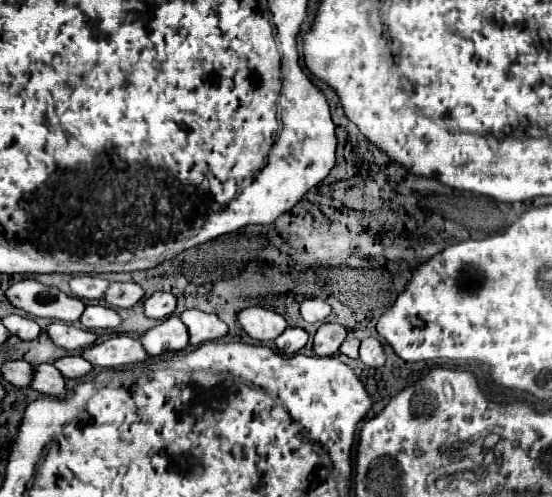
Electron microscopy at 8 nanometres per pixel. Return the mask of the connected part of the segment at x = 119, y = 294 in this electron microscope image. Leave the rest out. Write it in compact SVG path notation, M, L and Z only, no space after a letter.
M112 283L104 295L110 307L134 307L144 297L144 289L138 283Z

